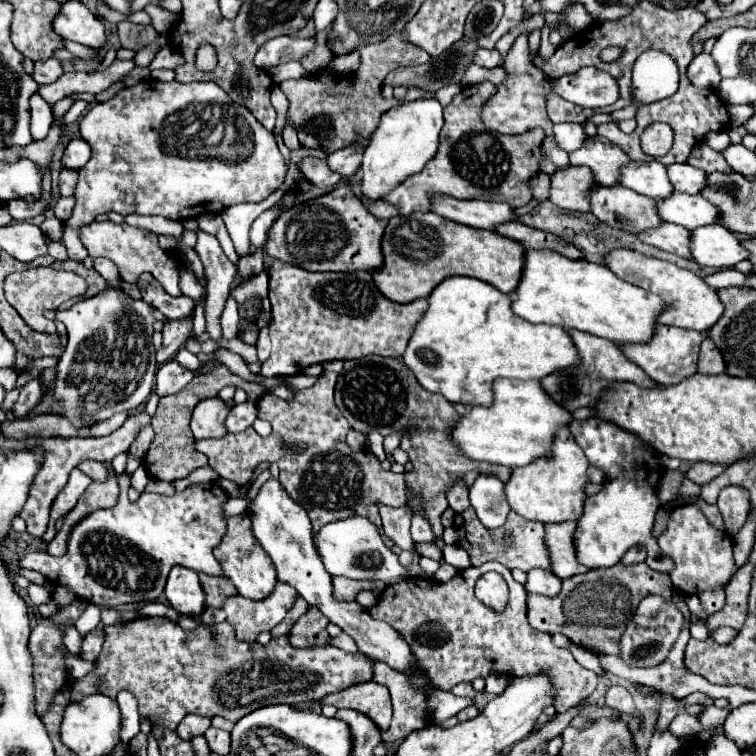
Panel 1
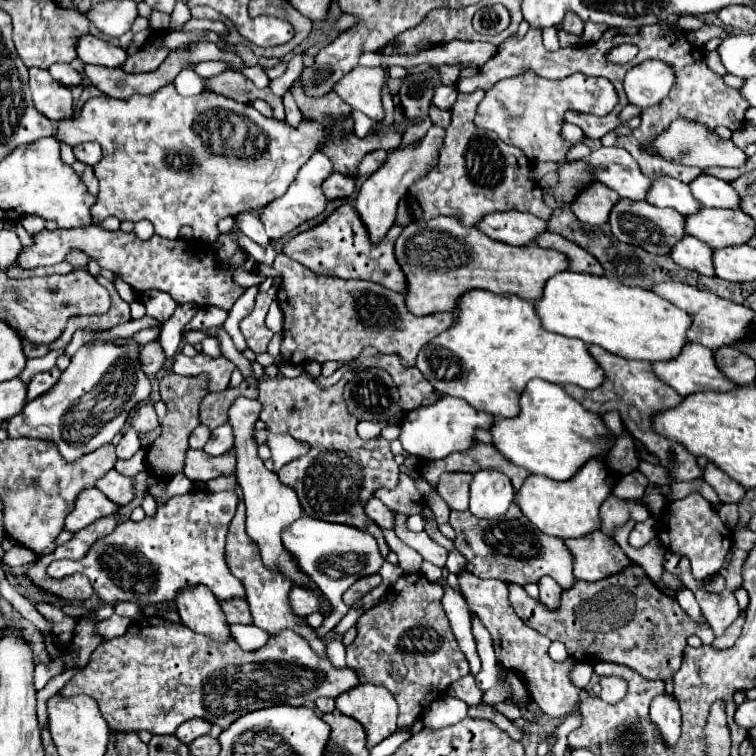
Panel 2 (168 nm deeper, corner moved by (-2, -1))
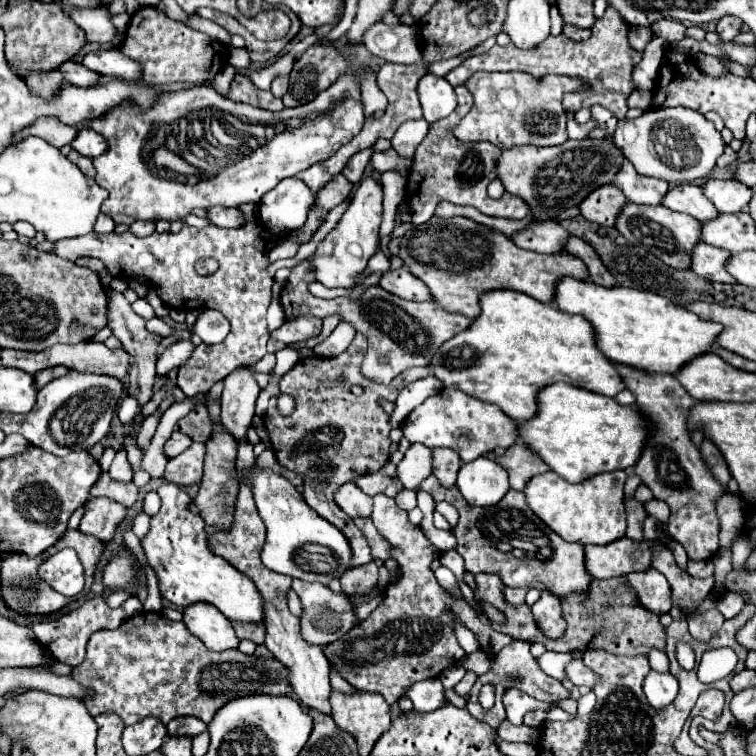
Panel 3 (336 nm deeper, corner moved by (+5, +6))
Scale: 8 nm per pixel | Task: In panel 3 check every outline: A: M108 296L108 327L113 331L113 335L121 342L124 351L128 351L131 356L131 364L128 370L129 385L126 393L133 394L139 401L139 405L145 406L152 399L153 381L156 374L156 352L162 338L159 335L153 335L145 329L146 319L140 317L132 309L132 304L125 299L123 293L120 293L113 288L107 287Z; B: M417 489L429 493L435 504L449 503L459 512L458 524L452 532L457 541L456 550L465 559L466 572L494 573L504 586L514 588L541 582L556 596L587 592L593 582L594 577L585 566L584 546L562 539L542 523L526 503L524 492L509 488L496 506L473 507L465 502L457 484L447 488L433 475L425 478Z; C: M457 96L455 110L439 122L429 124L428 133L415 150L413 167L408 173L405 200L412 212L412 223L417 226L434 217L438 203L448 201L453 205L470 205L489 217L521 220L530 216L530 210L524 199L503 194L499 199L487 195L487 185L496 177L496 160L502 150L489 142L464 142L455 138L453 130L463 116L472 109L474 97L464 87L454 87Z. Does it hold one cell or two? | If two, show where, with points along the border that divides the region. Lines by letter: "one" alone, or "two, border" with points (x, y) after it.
A: one
B: one
C: one

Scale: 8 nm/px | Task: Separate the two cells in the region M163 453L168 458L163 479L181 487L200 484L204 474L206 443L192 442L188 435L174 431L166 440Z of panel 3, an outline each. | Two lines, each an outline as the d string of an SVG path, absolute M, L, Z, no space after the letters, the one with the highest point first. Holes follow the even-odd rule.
M174 431L163 446L165 457L171 459L183 453L192 444L192 439L183 433Z
M192 442L183 453L167 460L162 478L181 487L200 484L204 474L205 455L206 443Z

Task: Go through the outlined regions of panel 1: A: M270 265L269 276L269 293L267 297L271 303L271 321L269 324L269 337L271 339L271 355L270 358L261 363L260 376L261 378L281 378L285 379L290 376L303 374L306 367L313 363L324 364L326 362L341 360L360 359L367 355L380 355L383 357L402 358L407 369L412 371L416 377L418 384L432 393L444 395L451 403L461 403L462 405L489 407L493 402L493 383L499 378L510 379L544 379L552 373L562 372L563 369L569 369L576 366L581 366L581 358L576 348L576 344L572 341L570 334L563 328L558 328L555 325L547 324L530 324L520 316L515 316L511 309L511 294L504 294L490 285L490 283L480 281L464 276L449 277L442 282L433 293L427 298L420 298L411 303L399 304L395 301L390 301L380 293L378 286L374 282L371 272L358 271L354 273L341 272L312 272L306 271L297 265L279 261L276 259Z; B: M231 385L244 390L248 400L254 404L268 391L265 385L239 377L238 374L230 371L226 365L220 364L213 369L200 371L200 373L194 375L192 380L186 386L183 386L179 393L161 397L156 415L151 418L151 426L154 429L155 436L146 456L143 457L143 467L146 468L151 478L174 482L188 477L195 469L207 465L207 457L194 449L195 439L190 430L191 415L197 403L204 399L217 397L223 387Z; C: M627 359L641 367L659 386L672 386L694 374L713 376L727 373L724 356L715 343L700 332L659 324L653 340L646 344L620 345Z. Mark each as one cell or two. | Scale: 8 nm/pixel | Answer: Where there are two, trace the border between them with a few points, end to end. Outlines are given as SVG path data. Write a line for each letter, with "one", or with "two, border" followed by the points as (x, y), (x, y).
A: two, border (427, 298), (427, 308), (413, 329), (412, 336), (401, 357)
B: one
C: two, border (705, 337), (698, 353), (697, 372)

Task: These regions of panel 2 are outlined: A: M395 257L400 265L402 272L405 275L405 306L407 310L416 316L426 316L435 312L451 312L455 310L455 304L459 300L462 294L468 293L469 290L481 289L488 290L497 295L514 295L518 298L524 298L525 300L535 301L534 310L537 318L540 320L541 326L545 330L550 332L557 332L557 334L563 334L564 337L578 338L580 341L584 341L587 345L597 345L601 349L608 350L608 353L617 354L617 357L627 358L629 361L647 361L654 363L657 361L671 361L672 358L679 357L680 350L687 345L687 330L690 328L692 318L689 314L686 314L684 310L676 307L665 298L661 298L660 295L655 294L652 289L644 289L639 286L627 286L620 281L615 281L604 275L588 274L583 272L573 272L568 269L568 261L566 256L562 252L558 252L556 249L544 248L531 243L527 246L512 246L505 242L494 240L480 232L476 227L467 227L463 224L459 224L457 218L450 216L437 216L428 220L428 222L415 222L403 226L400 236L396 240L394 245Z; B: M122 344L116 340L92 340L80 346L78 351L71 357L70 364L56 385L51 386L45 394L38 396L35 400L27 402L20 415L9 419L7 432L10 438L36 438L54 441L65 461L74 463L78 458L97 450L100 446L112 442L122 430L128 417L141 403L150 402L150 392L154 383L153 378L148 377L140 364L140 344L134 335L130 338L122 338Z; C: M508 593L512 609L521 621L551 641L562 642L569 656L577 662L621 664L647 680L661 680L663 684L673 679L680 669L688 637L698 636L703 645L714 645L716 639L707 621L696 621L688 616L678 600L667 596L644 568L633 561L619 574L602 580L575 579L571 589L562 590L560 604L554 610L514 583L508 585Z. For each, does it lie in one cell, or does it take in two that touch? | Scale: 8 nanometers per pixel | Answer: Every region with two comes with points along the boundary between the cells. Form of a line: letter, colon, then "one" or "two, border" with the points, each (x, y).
A: two, border (567, 269), (554, 273), (543, 284), (541, 294), (535, 301)
B: one
C: one

